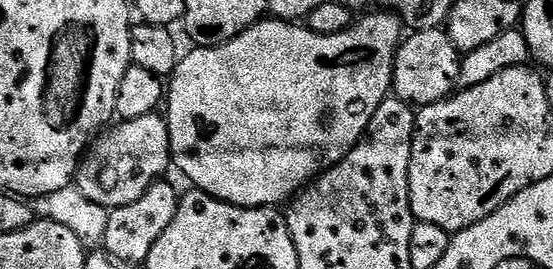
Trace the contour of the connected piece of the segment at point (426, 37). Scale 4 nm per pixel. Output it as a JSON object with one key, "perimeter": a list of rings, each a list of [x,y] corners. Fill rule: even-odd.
{"perimeter":[[[444,29],[412,31],[399,45],[394,62],[392,91],[396,99],[420,108],[448,98],[458,85],[461,54]]]}

